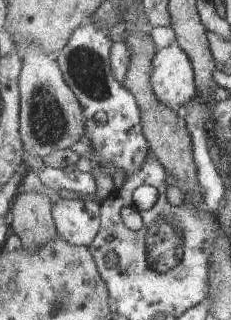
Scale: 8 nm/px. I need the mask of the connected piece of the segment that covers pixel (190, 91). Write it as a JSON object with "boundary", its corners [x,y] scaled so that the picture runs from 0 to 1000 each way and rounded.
{"boundary":[[[766,131],[684,153],[654,253],[688,316],[758,347],[861,297],[835,194]]]}

